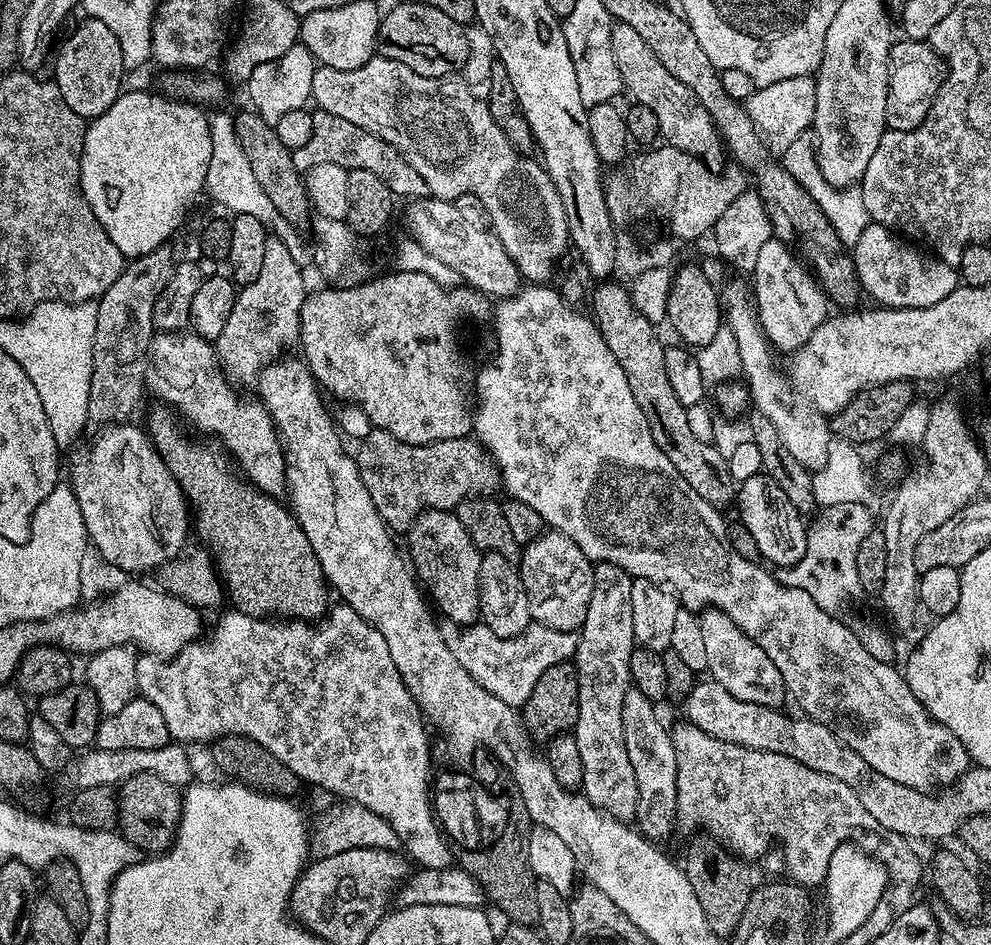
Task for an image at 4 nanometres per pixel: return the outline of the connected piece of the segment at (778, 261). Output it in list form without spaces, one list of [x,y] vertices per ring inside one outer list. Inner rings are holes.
[[[775,238],[765,242],[762,250],[758,250],[755,260],[750,265],[750,271],[750,292],[754,297],[756,314],[764,327],[769,345],[776,350],[781,348],[785,354],[797,352],[829,315],[830,304],[823,289],[798,259],[797,253],[789,245]]]

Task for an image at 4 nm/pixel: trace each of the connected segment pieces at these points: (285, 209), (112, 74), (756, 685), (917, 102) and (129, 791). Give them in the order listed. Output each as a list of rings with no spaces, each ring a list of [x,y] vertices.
[[[255,110],[235,115],[237,140],[250,164],[250,168],[265,194],[285,218],[289,225],[304,223],[311,213],[309,196],[306,194],[303,175],[294,166],[292,151],[284,146],[277,136],[275,127],[266,122]]]
[[[91,18],[81,19],[80,24],[63,41],[64,45],[55,53],[56,76],[54,83],[62,90],[62,98],[66,98],[66,106],[74,110],[74,114],[85,118],[101,116],[122,94],[125,87],[126,69],[122,62],[122,46],[118,46],[118,38],[103,22]]]
[[[705,608],[699,613],[702,639],[706,650],[707,675],[716,680],[734,698],[742,698],[742,702],[754,702],[758,706],[767,708],[780,708],[786,700],[782,674],[770,658],[744,633],[725,612],[716,608]]]
[[[907,38],[897,39],[888,58],[887,127],[894,132],[909,132],[918,127],[926,118],[932,105],[931,99],[942,86],[945,75],[946,61],[931,44]]]
[[[134,774],[126,778],[119,785],[116,797],[116,822],[121,836],[126,838],[141,853],[160,854],[171,848],[172,841],[176,835],[176,828],[180,825],[180,810],[182,807],[182,792],[179,787],[170,782],[162,782],[158,774]]]

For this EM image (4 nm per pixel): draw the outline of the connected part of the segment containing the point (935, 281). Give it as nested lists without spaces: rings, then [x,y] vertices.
[[[870,222],[862,238],[851,245],[850,255],[856,267],[861,289],[873,296],[877,305],[886,308],[925,308],[942,302],[946,294],[961,287],[959,271],[935,254],[919,252],[915,243],[901,238],[891,228]]]

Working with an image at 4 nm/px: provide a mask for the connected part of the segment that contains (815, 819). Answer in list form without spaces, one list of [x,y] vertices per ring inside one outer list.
[[[681,722],[677,728],[671,729],[672,745],[676,751],[676,770],[678,778],[676,786],[678,788],[678,796],[676,798],[676,823],[677,829],[688,832],[687,834],[695,833],[699,830],[701,833],[713,836],[715,840],[720,841],[724,847],[729,848],[736,856],[742,856],[749,862],[756,862],[756,859],[767,850],[772,844],[772,839],[780,840],[780,852],[784,855],[784,868],[788,871],[787,879],[797,884],[805,886],[823,885],[824,876],[828,873],[830,866],[830,858],[834,855],[834,850],[838,850],[840,844],[847,844],[849,841],[855,844],[857,848],[864,849],[868,855],[875,860],[881,860],[884,863],[884,868],[888,872],[889,877],[893,881],[896,880],[900,884],[916,884],[922,880],[922,868],[920,872],[920,860],[916,857],[916,852],[911,843],[905,840],[903,836],[894,834],[890,830],[886,830],[878,822],[874,822],[874,814],[870,814],[870,810],[866,810],[866,806],[862,806],[862,802],[858,802],[858,794],[854,794],[854,790],[850,790],[850,786],[846,786],[846,782],[842,782],[838,778],[830,778],[830,774],[818,774],[818,770],[810,770],[802,762],[798,762],[794,758],[790,758],[786,754],[778,754],[777,752],[763,752],[762,750],[754,750],[746,746],[738,746],[730,742],[722,742],[718,738],[714,738],[710,734],[706,734],[702,730],[698,730],[696,724]]]

